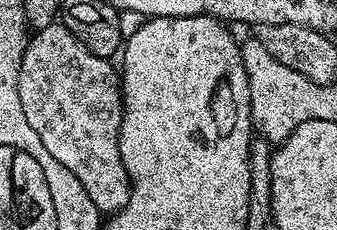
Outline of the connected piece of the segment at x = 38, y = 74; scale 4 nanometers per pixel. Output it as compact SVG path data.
M60 23L47 25L42 31L33 31L26 42L25 51L21 55L19 69L19 101L23 105L23 113L27 117L27 125L39 133L39 141L43 141L47 153L63 165L63 169L71 169L75 177L79 177L83 189L87 189L87 197L102 213L121 211L129 200L129 174L123 165L123 157L119 157L119 129L121 128L121 77L118 68L103 57L95 57L77 38Z

